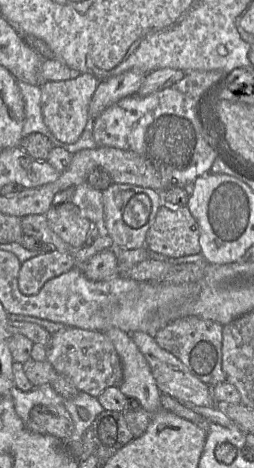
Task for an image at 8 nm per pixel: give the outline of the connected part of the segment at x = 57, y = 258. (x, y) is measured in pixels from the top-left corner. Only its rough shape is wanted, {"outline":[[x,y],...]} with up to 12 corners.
{"outline":[[73,251],[41,253],[21,263],[18,288],[37,294],[75,267]]}

